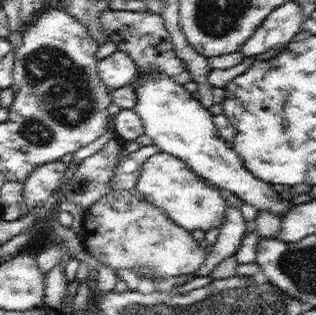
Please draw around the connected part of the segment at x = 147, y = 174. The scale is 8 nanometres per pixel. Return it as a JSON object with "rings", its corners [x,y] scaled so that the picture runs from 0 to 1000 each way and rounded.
{"rings":[[[494,486],[462,505],[418,606],[430,606],[424,619],[475,644],[481,657],[500,657],[506,670],[519,670],[557,714],[595,733],[608,727],[658,733],[677,721],[690,727],[696,708],[709,702],[715,638],[690,619],[690,606],[627,575],[627,556],[576,505],[557,505],[551,492],[532,492],[532,486]]]}

